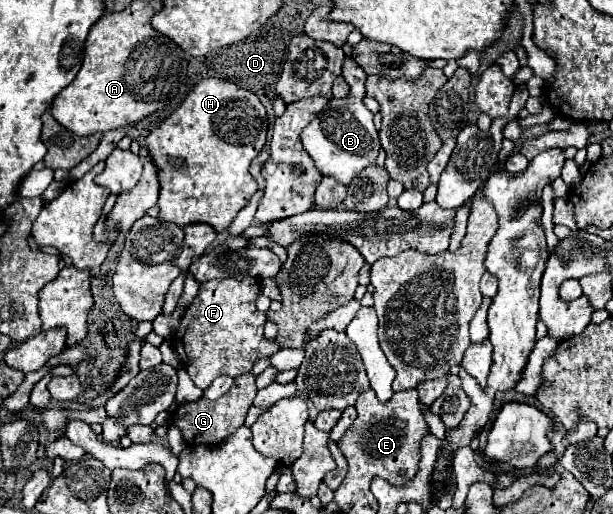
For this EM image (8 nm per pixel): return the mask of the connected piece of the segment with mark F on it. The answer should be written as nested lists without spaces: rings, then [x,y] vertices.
[[[244,277],[244,279],[214,279],[206,281],[200,285],[198,295],[186,309],[180,327],[176,329],[176,335],[172,337],[174,347],[178,347],[180,359],[184,363],[184,369],[188,371],[190,379],[194,381],[196,387],[206,389],[218,375],[230,375],[238,377],[242,373],[248,373],[256,359],[270,357],[272,353],[278,351],[276,341],[264,341],[264,313],[256,309],[256,297],[260,293],[260,283],[258,279]]]

